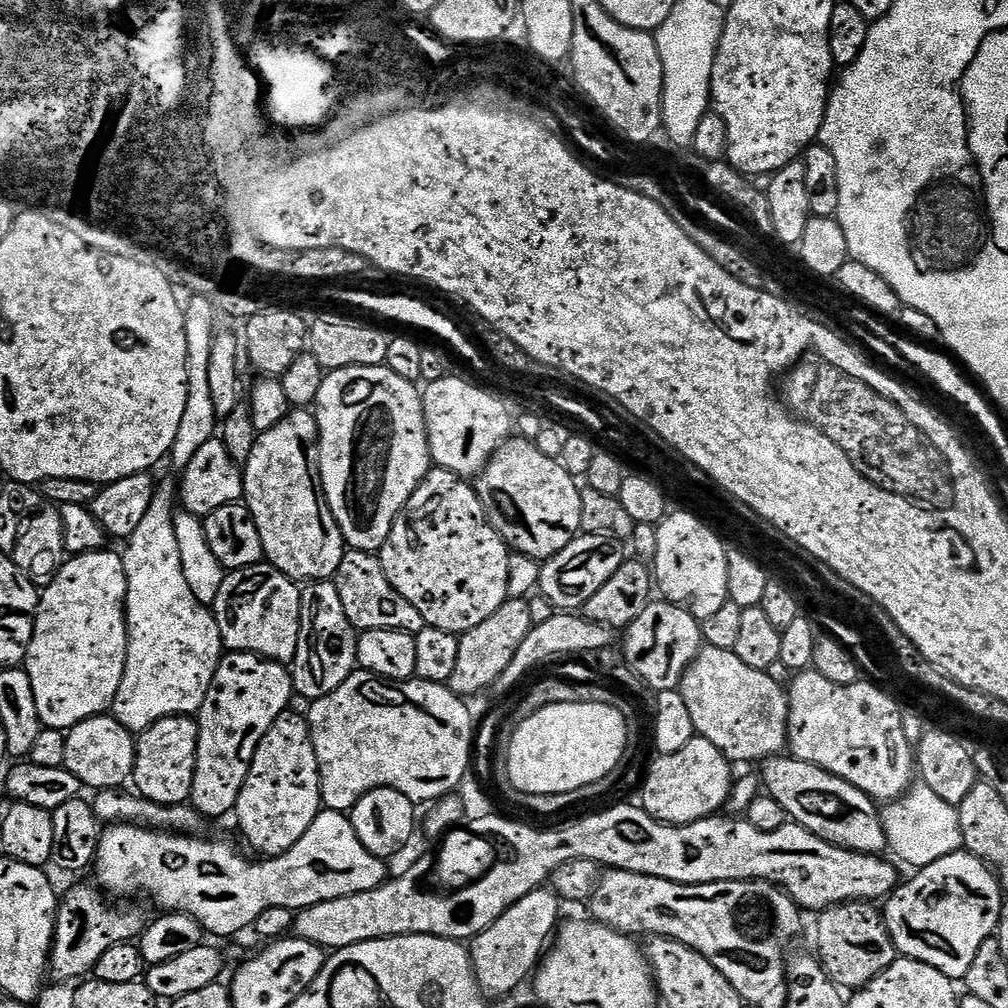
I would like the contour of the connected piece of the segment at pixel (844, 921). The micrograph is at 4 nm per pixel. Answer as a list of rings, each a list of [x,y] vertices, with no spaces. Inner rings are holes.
[[[853,902],[851,904],[837,904],[819,913],[816,924],[816,944],[820,947],[818,959],[824,965],[824,971],[832,978],[832,983],[844,990],[865,988],[870,981],[878,978],[898,959],[898,953],[892,936],[884,924],[881,909],[872,902]]]

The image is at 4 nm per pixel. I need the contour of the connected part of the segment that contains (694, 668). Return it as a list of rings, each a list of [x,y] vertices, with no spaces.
[[[701,647],[698,658],[686,670],[684,681],[678,689],[682,698],[686,698],[686,707],[690,709],[696,735],[714,742],[722,755],[736,766],[755,765],[781,755],[788,748],[788,693],[785,685],[780,685],[774,677],[772,672],[753,670],[751,666],[746,666],[735,650]]]

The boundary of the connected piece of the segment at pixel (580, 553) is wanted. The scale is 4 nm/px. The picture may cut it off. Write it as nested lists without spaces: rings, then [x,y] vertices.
[[[581,534],[558,554],[554,554],[540,565],[539,595],[552,603],[553,608],[564,614],[579,613],[618,574],[626,559],[625,545],[611,536],[589,536]]]

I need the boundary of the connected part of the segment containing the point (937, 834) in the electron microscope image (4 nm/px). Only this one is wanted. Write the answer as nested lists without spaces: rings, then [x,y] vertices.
[[[922,782],[909,788],[899,800],[889,803],[882,815],[888,835],[888,848],[896,851],[906,863],[913,864],[913,869],[925,868],[927,864],[938,862],[938,858],[946,858],[963,849],[964,839],[957,805],[942,802],[942,798],[938,798],[938,794],[934,794],[934,790]]]

